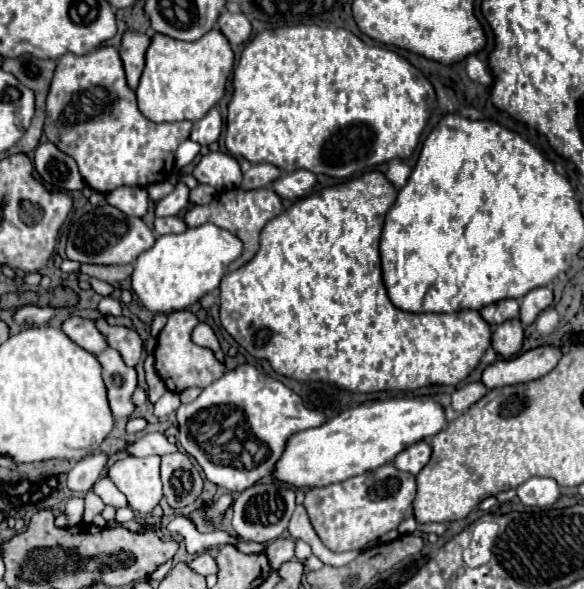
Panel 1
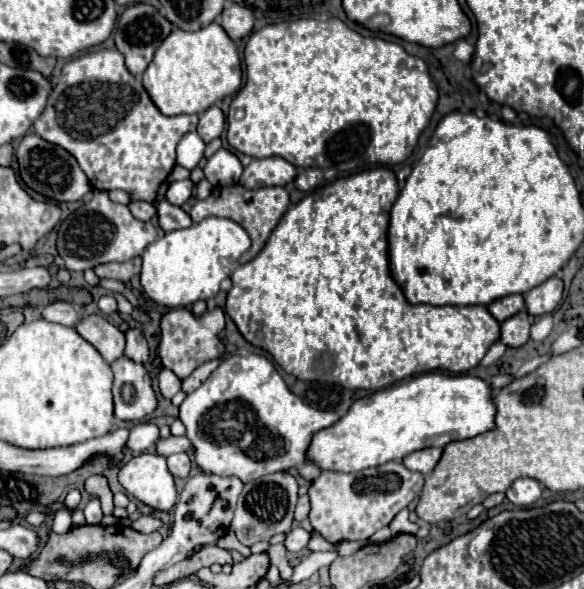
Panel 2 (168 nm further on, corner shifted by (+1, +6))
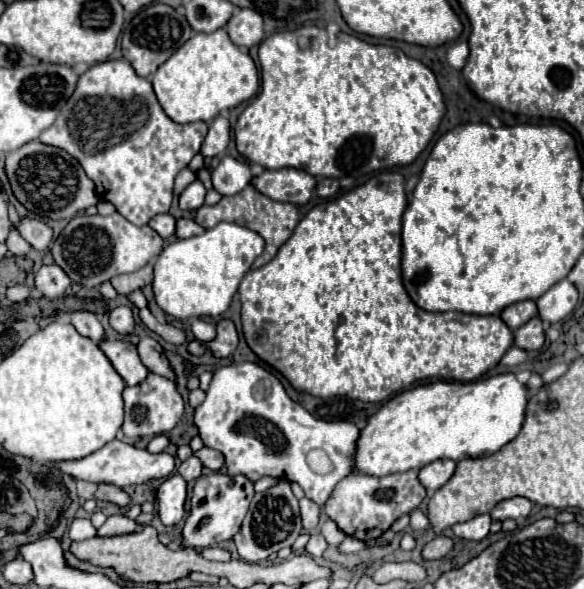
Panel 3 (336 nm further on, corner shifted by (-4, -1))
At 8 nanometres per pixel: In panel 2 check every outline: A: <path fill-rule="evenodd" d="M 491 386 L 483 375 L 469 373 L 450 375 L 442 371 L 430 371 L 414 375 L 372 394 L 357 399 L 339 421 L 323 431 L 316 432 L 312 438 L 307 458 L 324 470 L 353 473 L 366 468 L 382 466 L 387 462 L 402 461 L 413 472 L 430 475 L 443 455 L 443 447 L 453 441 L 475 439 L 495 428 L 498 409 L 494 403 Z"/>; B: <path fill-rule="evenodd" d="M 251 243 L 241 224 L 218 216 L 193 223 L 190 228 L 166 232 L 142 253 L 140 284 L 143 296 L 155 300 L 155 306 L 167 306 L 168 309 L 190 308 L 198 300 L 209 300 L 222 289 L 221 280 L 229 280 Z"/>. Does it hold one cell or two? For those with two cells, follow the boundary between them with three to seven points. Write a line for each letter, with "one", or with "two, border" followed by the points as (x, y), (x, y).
A: two, border (442, 448), (425, 447), (421, 450), (412, 451), (401, 460)
B: one

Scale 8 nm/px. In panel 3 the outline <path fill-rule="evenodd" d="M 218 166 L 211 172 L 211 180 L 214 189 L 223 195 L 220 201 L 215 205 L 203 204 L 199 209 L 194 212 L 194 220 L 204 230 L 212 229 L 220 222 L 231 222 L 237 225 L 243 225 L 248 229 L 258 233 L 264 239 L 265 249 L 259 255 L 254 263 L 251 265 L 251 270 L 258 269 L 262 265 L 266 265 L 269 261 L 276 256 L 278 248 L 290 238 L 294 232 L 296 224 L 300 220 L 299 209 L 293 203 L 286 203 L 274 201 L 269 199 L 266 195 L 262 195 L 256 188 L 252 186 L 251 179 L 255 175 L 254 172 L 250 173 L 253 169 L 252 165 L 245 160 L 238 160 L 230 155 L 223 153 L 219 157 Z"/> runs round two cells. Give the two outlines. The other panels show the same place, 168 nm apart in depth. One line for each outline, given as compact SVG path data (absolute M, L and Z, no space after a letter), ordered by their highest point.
M223 153L219 157L218 166L211 172L211 180L214 189L223 196L236 195L251 184L251 179L255 175L250 173L252 165L245 160L238 160Z
M248 184L243 191L236 193L236 195L222 196L220 201L215 205L201 205L193 214L196 223L204 227L204 230L212 229L212 227L215 227L215 225L218 225L220 222L231 222L237 225L243 225L258 233L258 235L264 239L265 249L264 252L254 260L254 263L251 265L251 270L266 265L266 263L269 263L269 261L276 256L278 248L290 238L290 235L292 235L296 228L296 224L298 224L300 220L297 205L269 199L266 195L262 195L262 193L256 191L256 188L253 187L252 184Z

